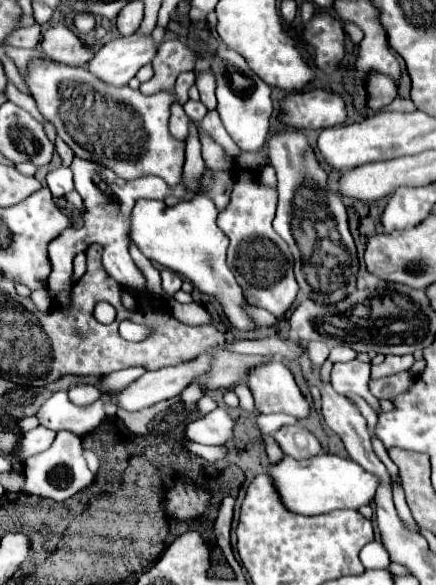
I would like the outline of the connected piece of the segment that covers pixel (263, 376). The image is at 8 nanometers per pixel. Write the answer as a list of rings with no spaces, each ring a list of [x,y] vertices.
[[[271,361],[253,369],[247,383],[261,413],[287,413],[297,419],[311,415],[311,405],[299,391],[291,371],[281,361]]]

